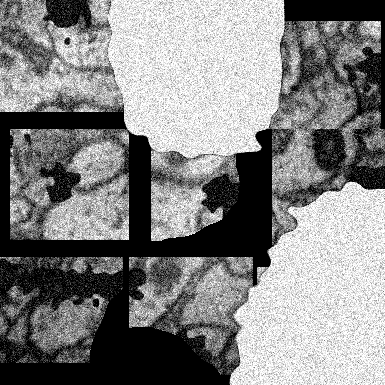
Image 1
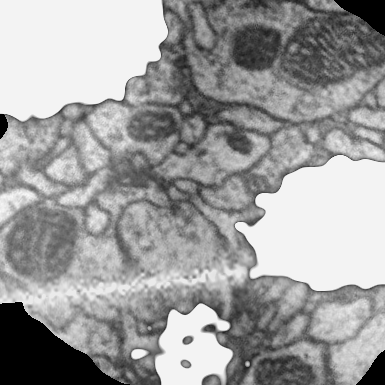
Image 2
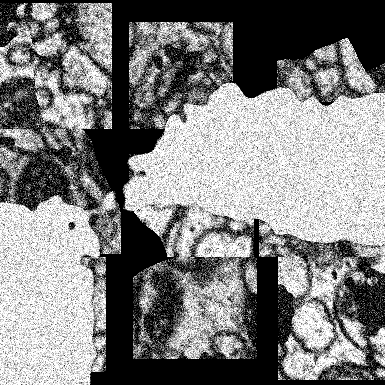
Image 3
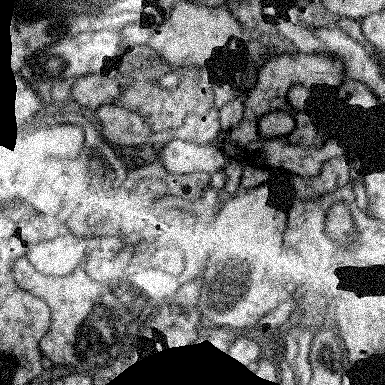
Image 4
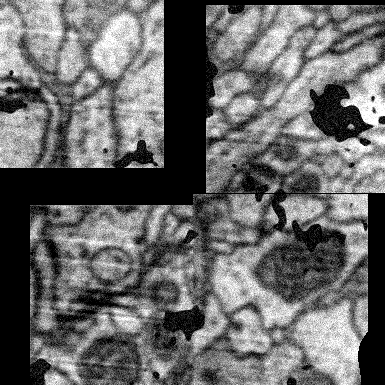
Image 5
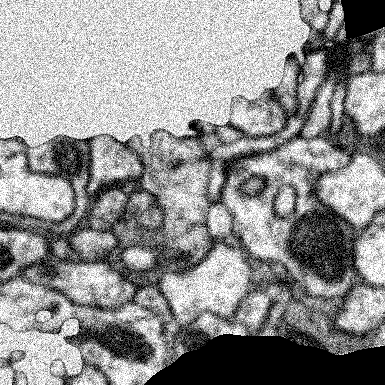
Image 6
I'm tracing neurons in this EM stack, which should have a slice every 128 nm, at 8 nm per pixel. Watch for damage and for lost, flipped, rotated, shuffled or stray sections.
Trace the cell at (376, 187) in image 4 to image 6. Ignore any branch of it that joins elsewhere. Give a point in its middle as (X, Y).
(370, 99)

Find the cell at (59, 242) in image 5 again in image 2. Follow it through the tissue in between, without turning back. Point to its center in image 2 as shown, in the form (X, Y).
(152, 130)

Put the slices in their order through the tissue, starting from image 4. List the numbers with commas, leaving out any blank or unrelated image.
4, 6, 3, 5, 1, 2

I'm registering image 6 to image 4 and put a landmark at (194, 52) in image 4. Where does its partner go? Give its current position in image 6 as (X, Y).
(180, 269)

